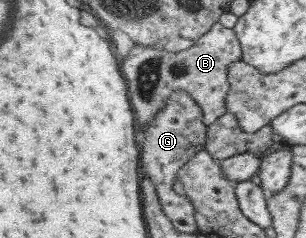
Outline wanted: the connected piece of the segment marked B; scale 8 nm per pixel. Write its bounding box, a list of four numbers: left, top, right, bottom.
[123,23,242,145]

